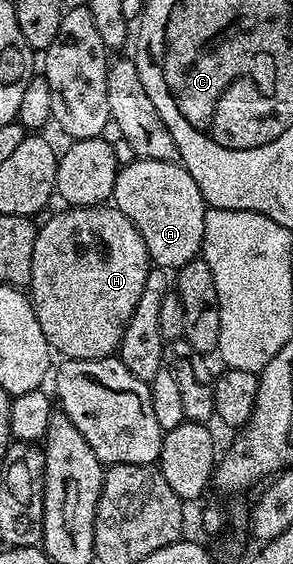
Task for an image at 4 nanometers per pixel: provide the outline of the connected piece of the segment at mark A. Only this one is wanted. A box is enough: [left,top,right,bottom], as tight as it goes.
[113,158,208,272]

